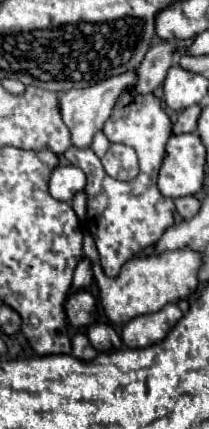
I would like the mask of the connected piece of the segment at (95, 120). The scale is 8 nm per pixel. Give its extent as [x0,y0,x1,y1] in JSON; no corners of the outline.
[60,69,136,149]

